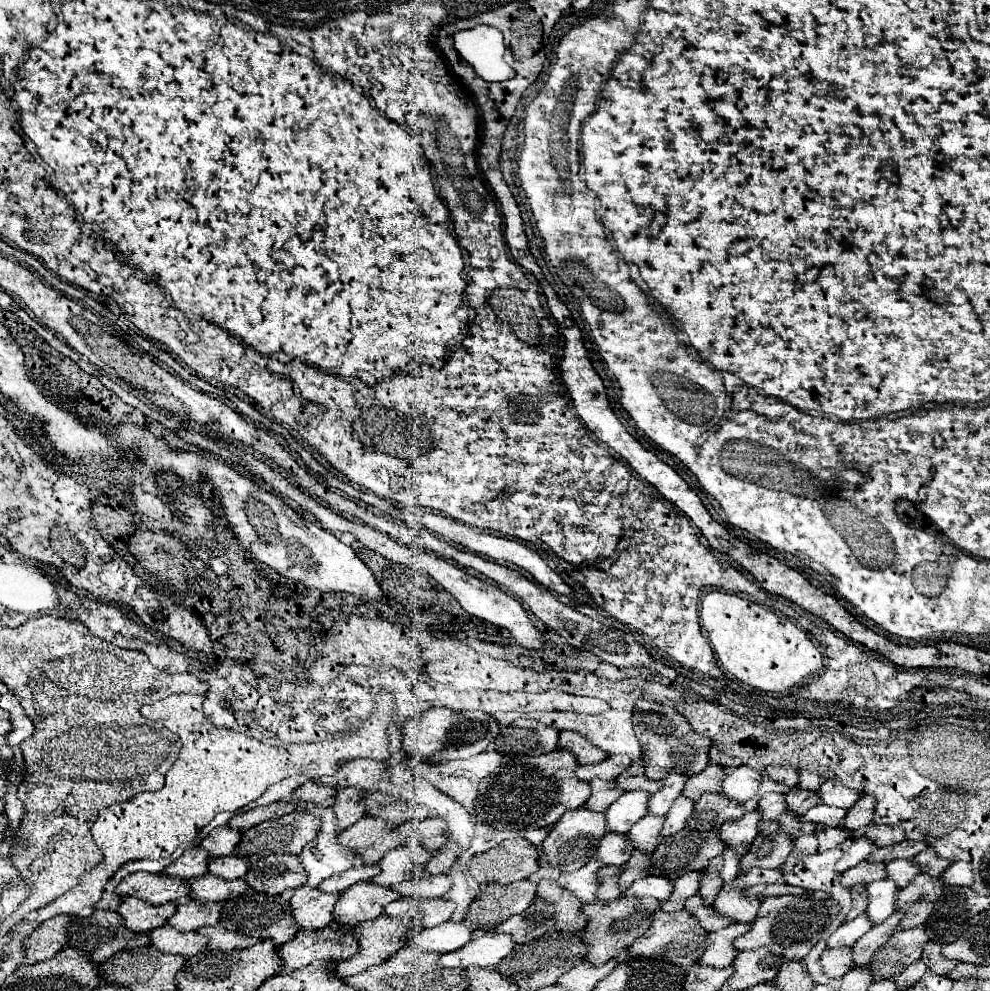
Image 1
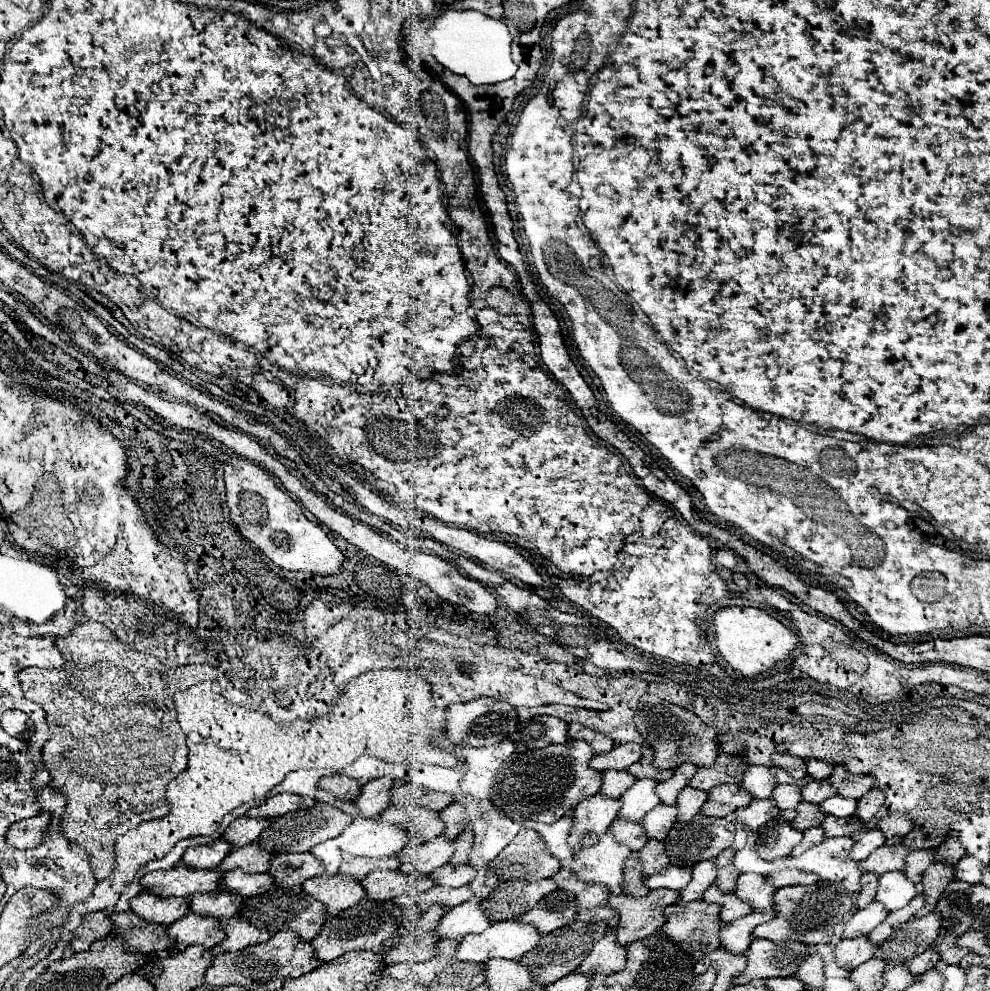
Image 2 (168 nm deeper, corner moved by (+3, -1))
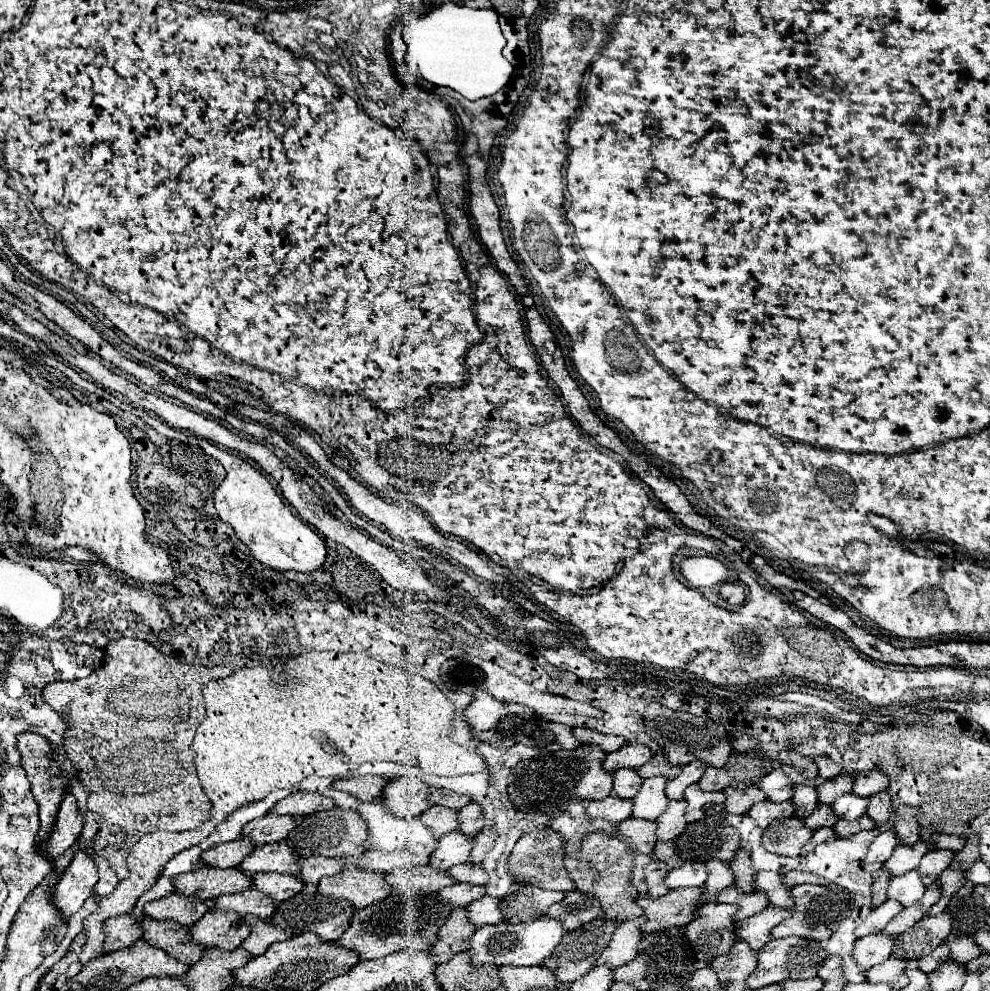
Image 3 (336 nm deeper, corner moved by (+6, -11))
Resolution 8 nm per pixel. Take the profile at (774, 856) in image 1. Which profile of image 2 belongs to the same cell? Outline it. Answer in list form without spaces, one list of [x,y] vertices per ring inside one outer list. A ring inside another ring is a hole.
[[[772,819],[756,833],[756,851],[762,859],[778,859],[790,855],[790,851],[802,841],[802,833],[788,821]]]

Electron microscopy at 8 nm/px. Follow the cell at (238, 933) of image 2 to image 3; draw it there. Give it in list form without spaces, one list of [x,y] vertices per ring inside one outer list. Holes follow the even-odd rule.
[[[252,915],[242,917],[239,923],[249,923],[250,935],[241,943],[241,949],[251,953],[251,957],[263,955],[273,943],[291,937],[289,929],[271,927],[271,923],[268,920],[257,919]]]

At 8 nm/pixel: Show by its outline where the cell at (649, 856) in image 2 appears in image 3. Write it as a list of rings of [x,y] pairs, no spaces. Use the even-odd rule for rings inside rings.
[[[669,841],[669,843],[657,843],[655,849],[653,849],[653,853],[651,853],[651,857],[657,859],[657,861],[663,861],[663,863],[667,865],[669,871],[675,869],[675,867],[681,867],[681,865],[683,865],[683,861],[677,859],[675,843],[673,843],[673,841]]]

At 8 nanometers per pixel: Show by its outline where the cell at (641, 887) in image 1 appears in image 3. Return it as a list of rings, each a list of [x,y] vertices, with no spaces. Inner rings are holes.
[[[685,863],[679,869],[673,869],[665,877],[665,887],[667,889],[681,889],[681,887],[699,887],[707,879],[707,867],[705,863]]]

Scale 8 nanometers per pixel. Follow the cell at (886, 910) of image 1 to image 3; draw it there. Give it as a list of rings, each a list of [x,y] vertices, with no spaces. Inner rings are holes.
[[[907,871],[901,877],[891,877],[889,879],[889,887],[887,887],[887,899],[895,899],[899,901],[903,907],[915,905],[925,893],[925,885],[921,883],[919,873]]]

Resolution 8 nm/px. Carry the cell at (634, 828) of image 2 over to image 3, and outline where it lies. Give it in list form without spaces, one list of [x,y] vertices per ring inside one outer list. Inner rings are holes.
[[[625,819],[617,825],[617,833],[621,837],[625,837],[637,853],[645,853],[649,855],[655,847],[655,829],[657,829],[657,823],[655,821],[643,821],[643,819]]]

